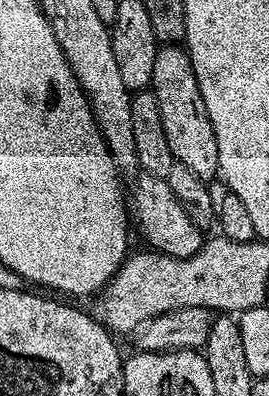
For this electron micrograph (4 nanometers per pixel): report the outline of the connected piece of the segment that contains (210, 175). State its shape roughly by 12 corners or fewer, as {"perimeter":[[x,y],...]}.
{"perimeter":[[186,47],[156,51],[150,91],[175,162],[219,176]]}

